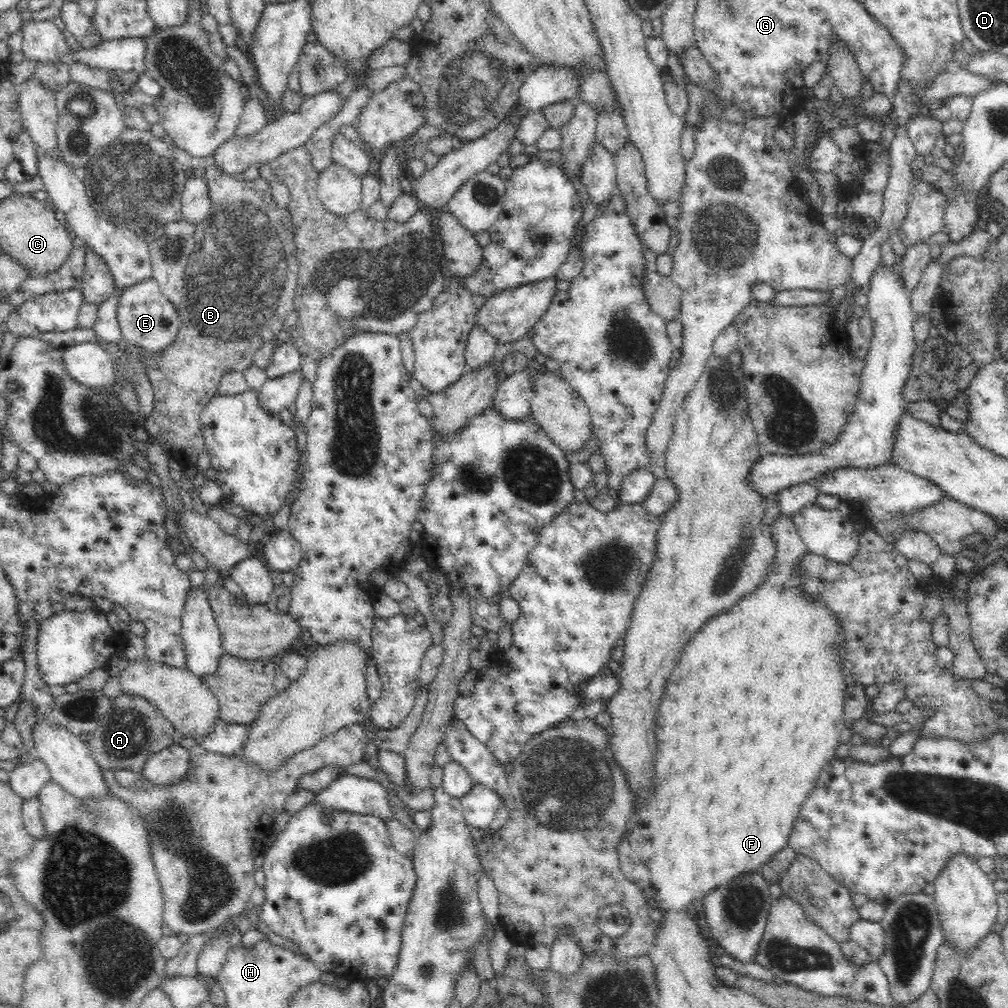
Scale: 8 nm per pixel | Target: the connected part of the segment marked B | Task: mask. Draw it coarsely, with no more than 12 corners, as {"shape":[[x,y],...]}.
{"shape":[[213,161],[175,341],[142,358],[169,459],[295,311],[289,209]]}

